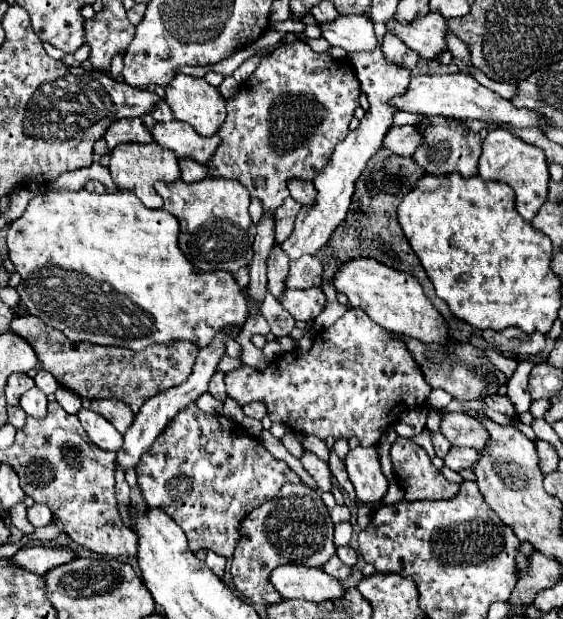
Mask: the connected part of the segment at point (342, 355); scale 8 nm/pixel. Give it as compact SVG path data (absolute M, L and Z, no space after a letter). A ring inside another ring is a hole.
M352 307L348 309L334 325L330 325L328 329L322 329L316 333L314 337L314 345L308 353L302 353L302 351L292 351L292 353L282 353L280 357L276 357L264 371L258 371L254 367L248 367L248 365L242 365L230 373L226 373L226 393L228 397L232 397L234 401L238 401L240 405L246 405L246 403L252 403L252 401L262 401L268 409L268 417L272 423L282 423L286 427L290 427L294 433L300 433L300 435L316 435L318 439L326 441L328 437L334 437L334 439L350 439L350 437L358 437L360 439L360 445L362 447L370 447L370 445L376 445L382 437L382 433L394 425L394 421L398 419L398 415L402 411L408 411L412 407L422 407L426 401L428 401L428 395L430 395L432 387L426 383L424 379L424 373L420 369L420 365L414 361L408 345L404 343L404 339L400 339L400 335L396 333L390 333L382 327L378 327L360 307Z

